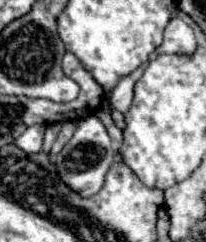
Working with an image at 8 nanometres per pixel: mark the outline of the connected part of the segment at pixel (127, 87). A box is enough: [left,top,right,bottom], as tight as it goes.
[111,65,145,113]

